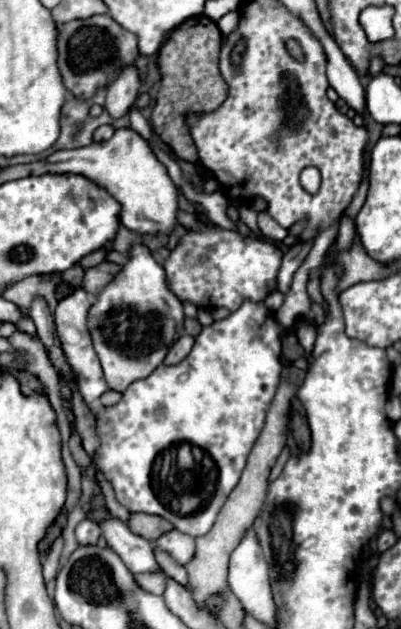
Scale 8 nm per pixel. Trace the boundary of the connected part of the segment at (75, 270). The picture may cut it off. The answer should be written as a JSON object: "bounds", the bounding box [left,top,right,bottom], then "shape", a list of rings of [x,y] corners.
{"bounds":[60,265,84,287],"shape":[[[74,265],[74,267],[70,267],[68,271],[64,271],[64,273],[60,275],[60,279],[66,281],[66,283],[70,283],[70,285],[74,285],[74,287],[82,287],[84,269],[82,269],[80,265]]]}

